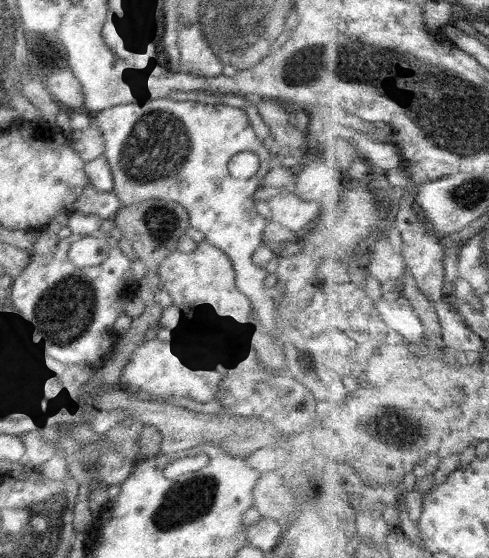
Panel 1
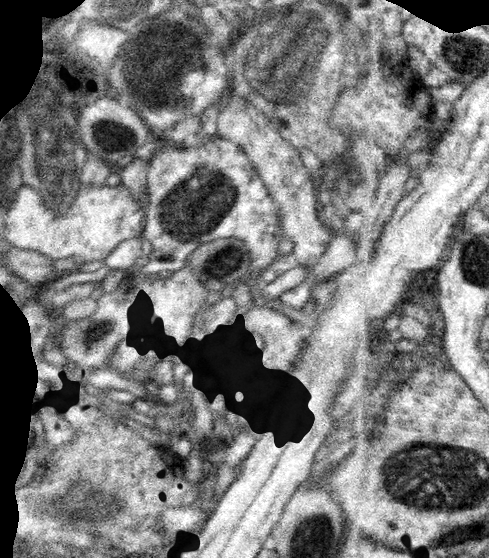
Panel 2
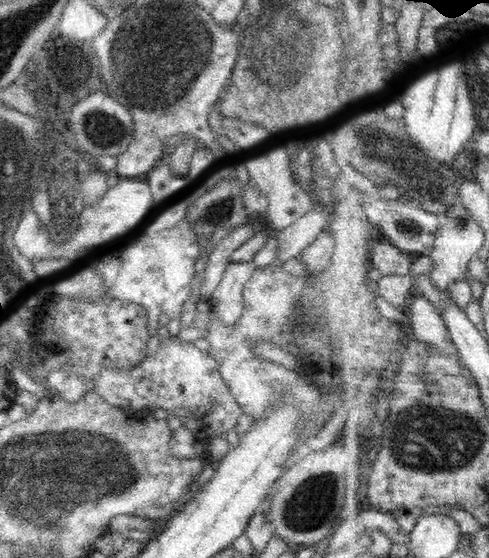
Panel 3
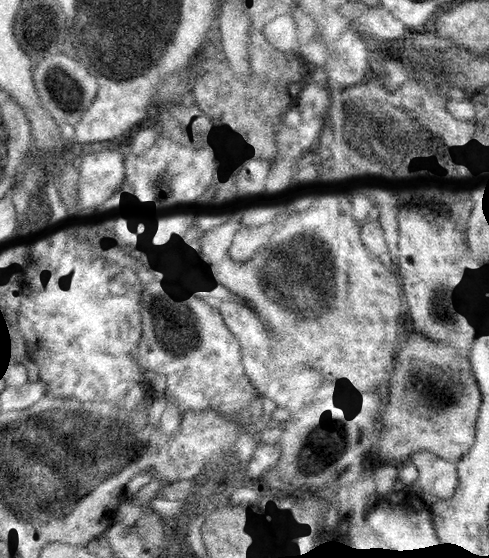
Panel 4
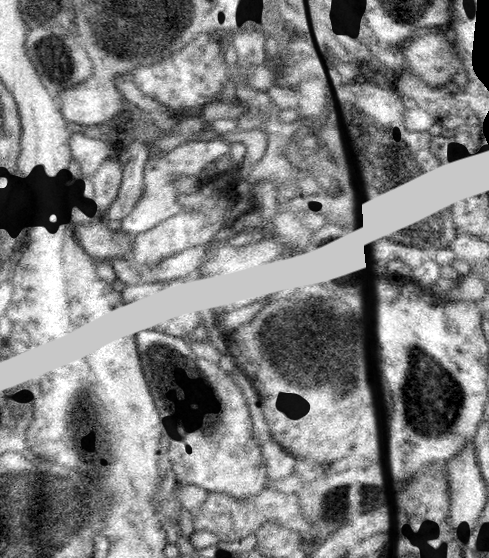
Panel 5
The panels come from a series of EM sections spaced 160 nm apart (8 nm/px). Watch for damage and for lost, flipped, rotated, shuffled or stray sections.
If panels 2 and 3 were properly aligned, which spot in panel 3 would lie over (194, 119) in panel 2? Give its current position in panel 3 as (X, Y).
(190, 111)

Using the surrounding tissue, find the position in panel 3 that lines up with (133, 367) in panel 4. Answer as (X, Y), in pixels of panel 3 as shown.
(133, 405)

